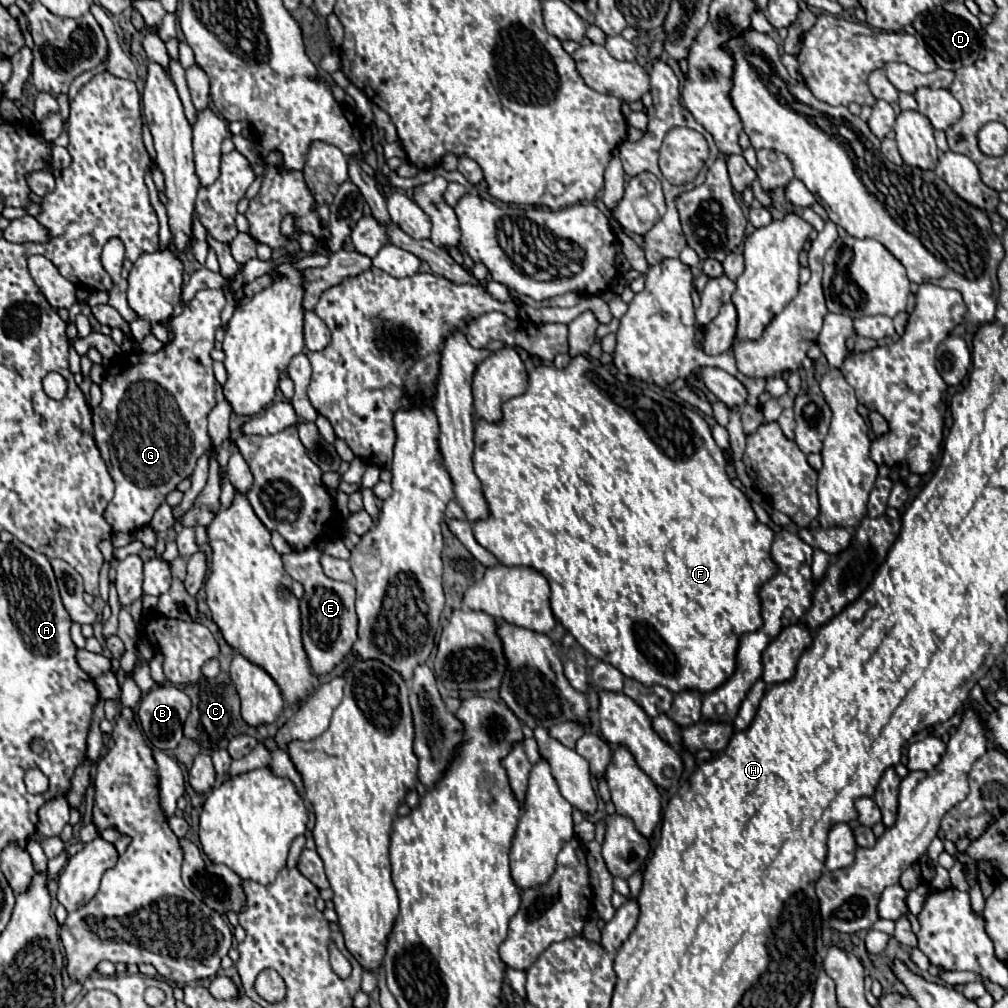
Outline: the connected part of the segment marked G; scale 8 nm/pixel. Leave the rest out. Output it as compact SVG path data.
M198 290L192 302L178 318L170 318L166 326L174 330L174 342L164 346L158 354L128 352L120 354L114 366L108 370L102 384L102 402L92 414L94 440L108 466L108 472L116 484L112 506L108 504L104 518L114 532L134 534L152 520L154 510L164 502L178 482L188 478L196 466L196 460L208 450L208 412L222 398L222 386L214 378L212 348L214 332L220 326L220 312L226 306L224 292Z

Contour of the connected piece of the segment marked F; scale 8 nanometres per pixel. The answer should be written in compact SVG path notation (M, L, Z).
M574 356L562 370L554 364L538 364L528 374L526 392L502 404L500 422L476 418L474 444L474 472L482 482L482 492L488 502L488 518L472 524L476 542L504 566L528 566L538 570L550 584L552 614L588 654L616 666L628 678L646 686L660 684L674 694L688 688L698 688L702 694L712 692L734 674L740 636L762 626L758 590L776 574L776 564L770 562L770 538L774 538L774 532L758 522L746 496L726 476L724 454L716 446L704 418L650 388L618 382L602 364L586 356Z

